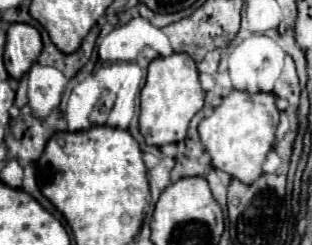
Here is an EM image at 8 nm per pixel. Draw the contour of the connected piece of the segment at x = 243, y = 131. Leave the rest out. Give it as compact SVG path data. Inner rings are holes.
M231 91L213 111L213 115L199 123L199 137L211 155L211 165L215 169L225 171L229 177L239 179L245 185L251 185L261 175L261 167L271 151L277 125L279 109L275 107L271 93L249 95L245 91Z

